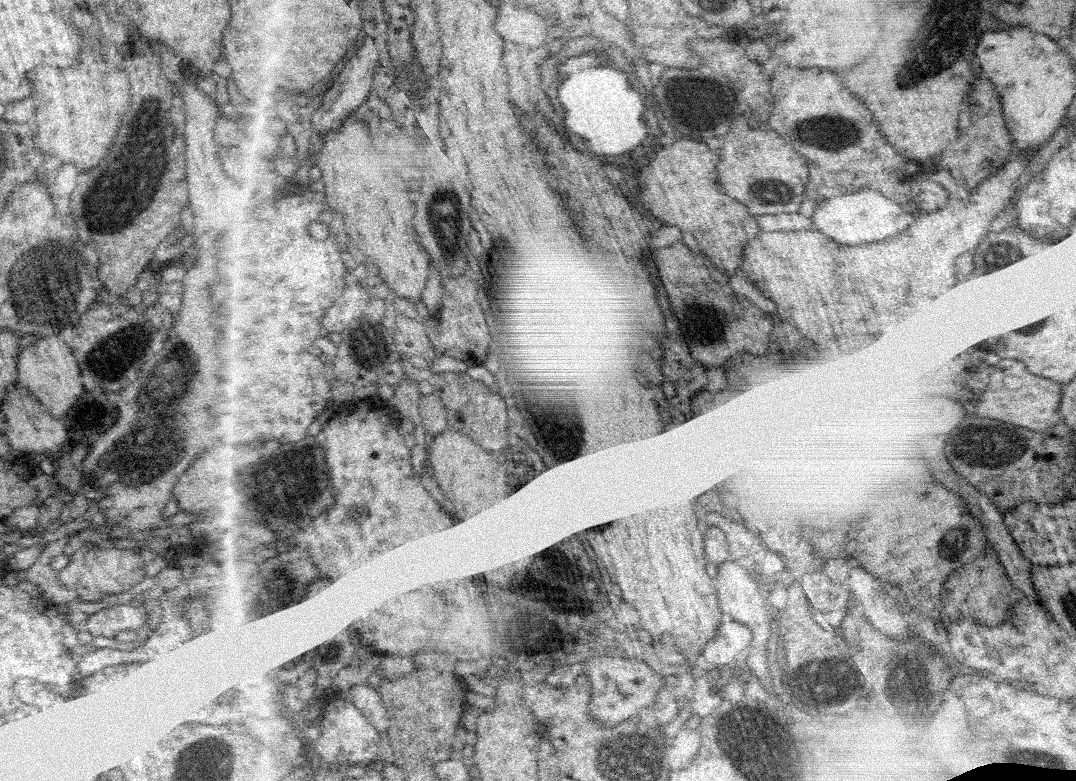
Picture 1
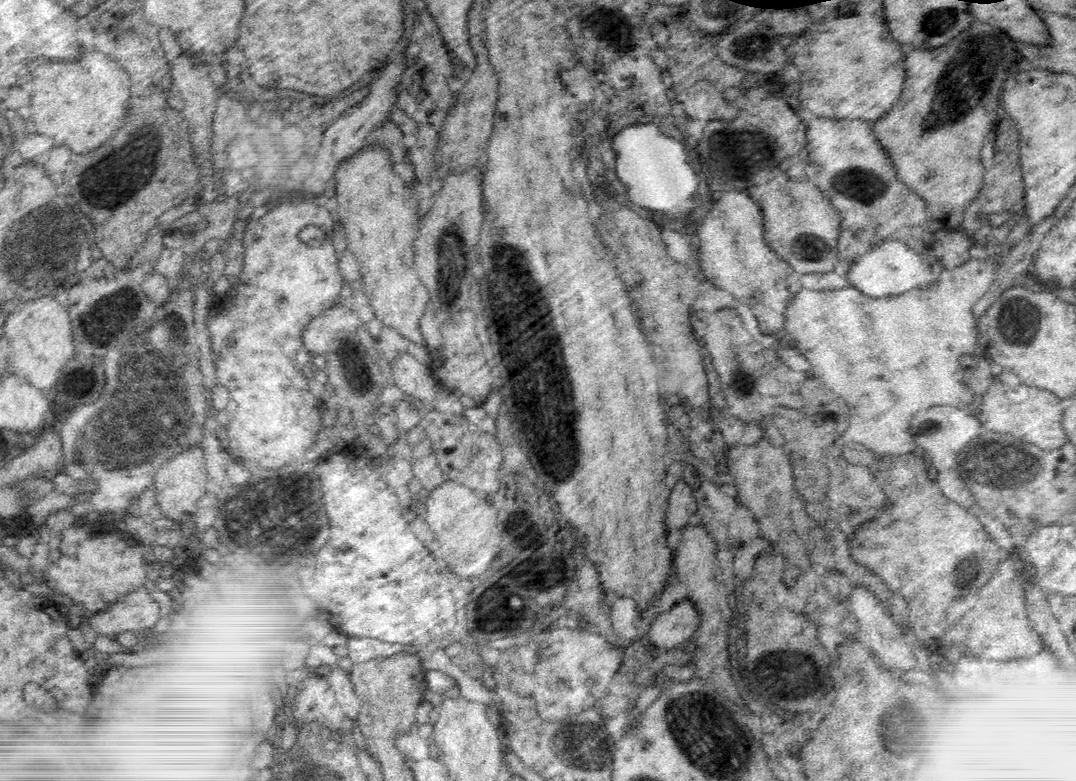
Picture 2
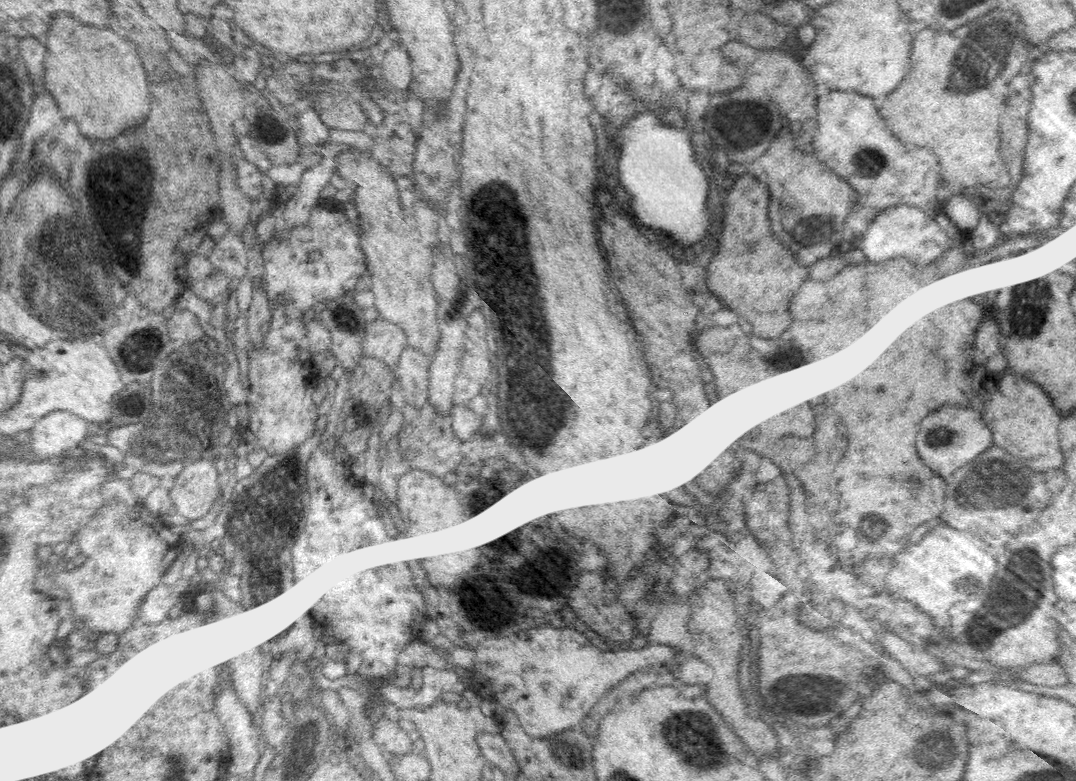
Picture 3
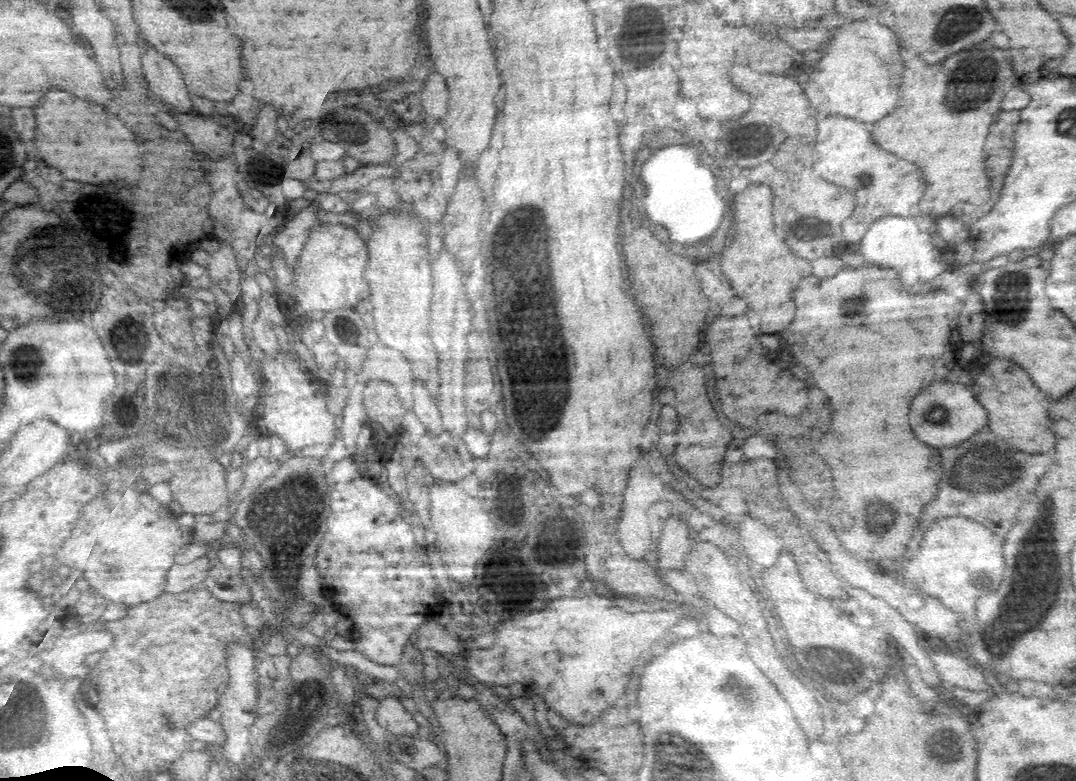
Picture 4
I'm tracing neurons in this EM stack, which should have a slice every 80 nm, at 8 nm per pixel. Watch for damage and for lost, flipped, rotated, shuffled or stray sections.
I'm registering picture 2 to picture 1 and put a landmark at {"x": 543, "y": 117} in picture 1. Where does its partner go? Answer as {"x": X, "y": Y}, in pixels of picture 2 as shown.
{"x": 592, "y": 168}

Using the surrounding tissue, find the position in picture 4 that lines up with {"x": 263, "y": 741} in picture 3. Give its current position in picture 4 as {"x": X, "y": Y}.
{"x": 262, "y": 687}

